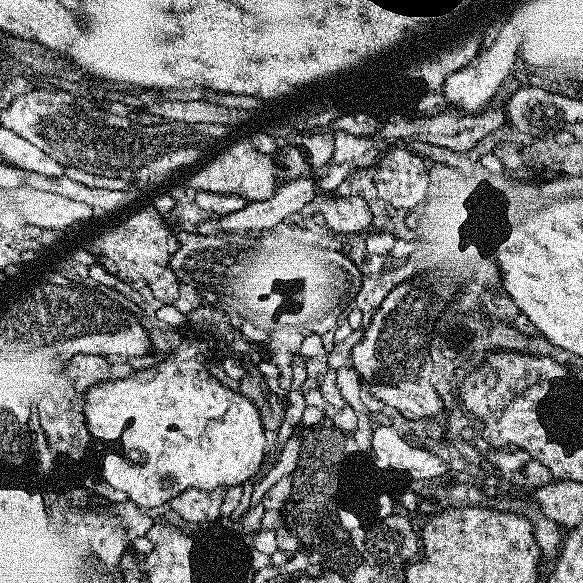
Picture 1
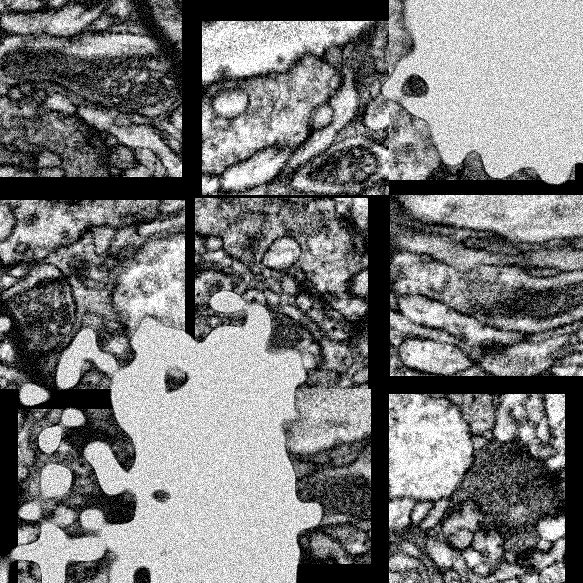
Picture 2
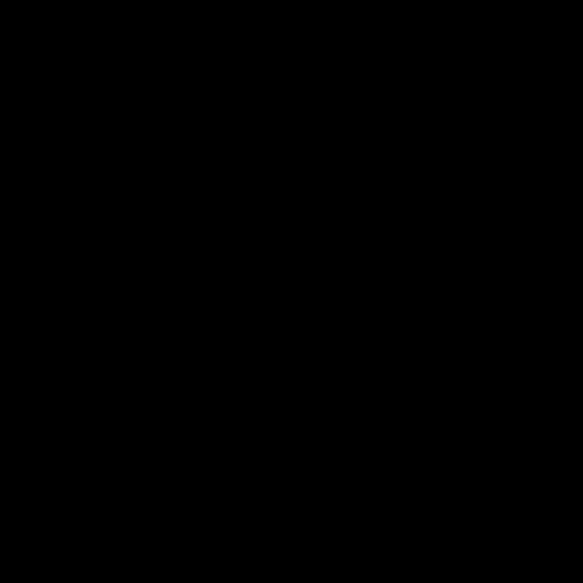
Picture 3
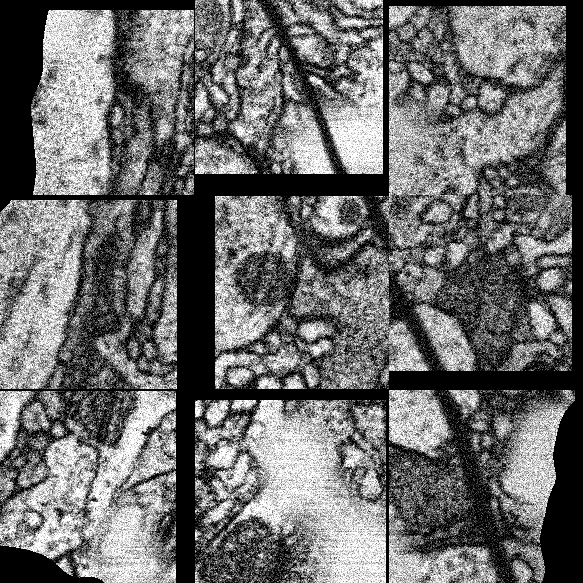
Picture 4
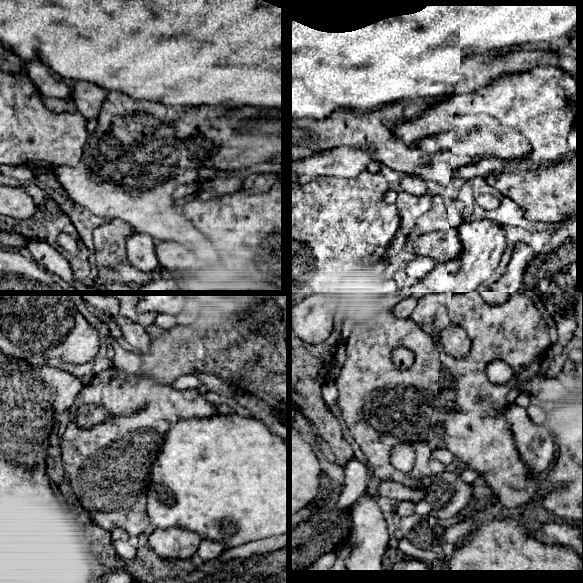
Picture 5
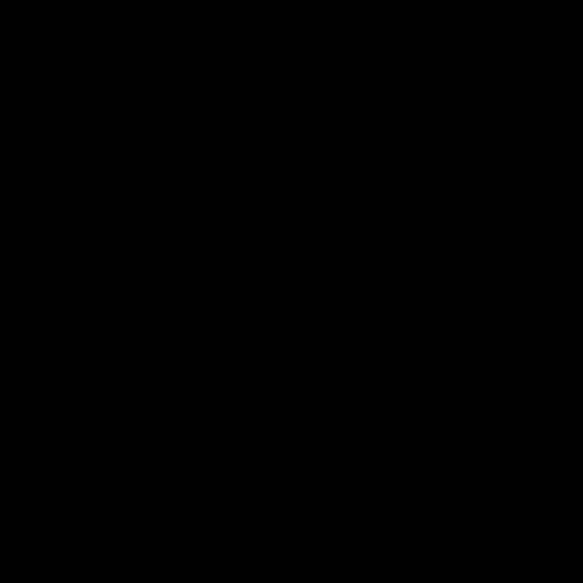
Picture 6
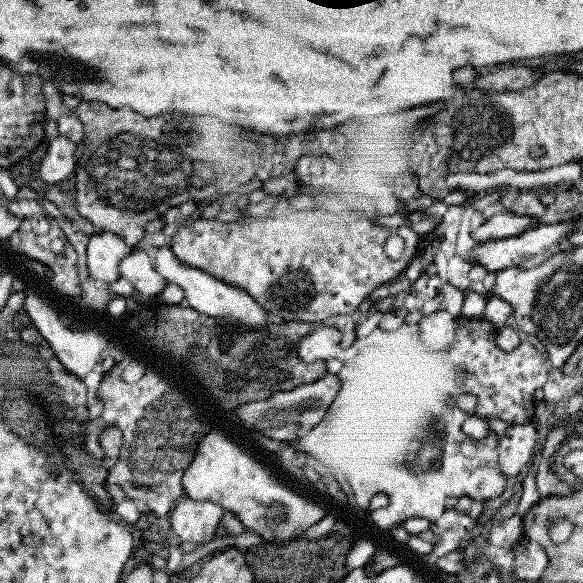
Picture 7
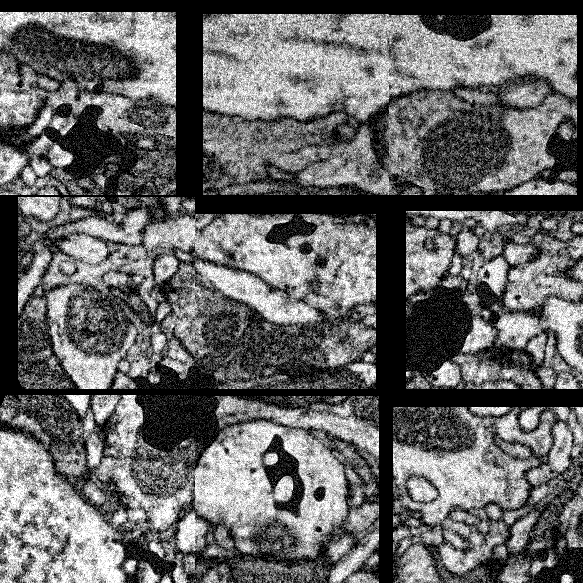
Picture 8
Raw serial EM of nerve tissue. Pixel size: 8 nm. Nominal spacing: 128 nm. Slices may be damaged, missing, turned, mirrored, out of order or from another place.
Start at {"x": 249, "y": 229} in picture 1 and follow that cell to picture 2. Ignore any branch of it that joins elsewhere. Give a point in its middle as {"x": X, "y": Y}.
{"x": 70, "y": 22}

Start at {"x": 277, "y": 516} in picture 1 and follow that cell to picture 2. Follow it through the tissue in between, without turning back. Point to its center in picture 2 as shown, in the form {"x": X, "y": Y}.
{"x": 461, "y": 540}

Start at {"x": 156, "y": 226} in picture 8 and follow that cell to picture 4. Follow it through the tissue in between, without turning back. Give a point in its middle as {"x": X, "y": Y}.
{"x": 240, "y": 377}

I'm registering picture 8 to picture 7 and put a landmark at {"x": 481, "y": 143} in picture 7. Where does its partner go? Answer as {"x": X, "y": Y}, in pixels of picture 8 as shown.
{"x": 466, "y": 161}

